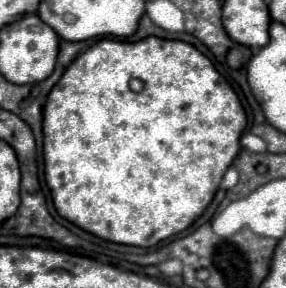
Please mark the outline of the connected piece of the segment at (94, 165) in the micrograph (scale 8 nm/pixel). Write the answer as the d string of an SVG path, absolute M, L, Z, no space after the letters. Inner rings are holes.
M146 37L142 41L130 43L130 41L116 41L116 39L100 39L90 49L80 53L74 63L64 71L60 81L52 87L46 107L44 107L44 177L52 193L52 201L56 211L68 219L70 223L82 227L84 231L112 241L112 243L124 243L124 245L136 245L136 247L152 247L162 239L168 239L186 227L192 225L196 217L204 213L208 203L214 199L214 193L230 167L232 159L240 153L240 137L246 129L246 113L240 105L238 95L228 85L228 81L214 69L212 61L202 55L194 45L184 41L170 41L160 37ZM130 79L140 79L144 83L142 93L130 91L128 83Z

